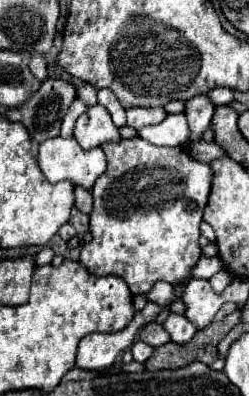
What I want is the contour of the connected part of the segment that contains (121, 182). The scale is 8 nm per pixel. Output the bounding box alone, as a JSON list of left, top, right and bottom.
[81,139,211,295]

